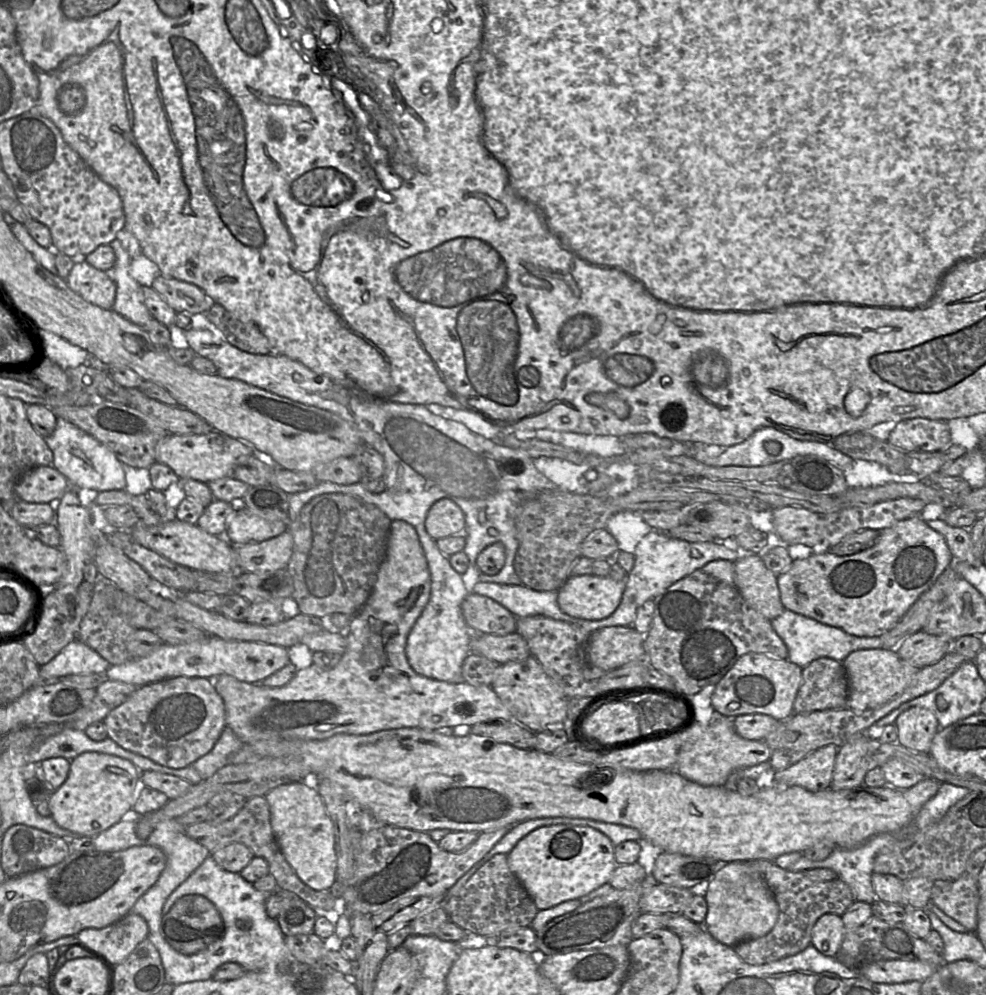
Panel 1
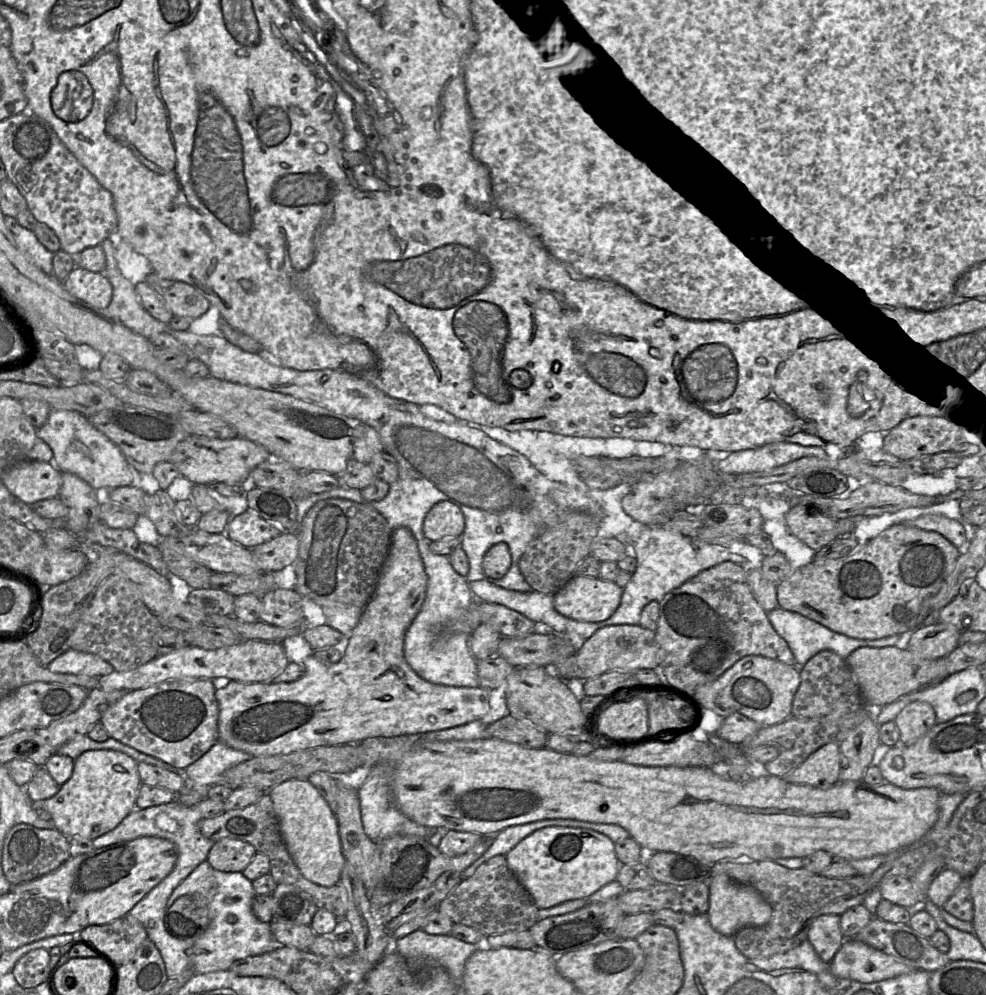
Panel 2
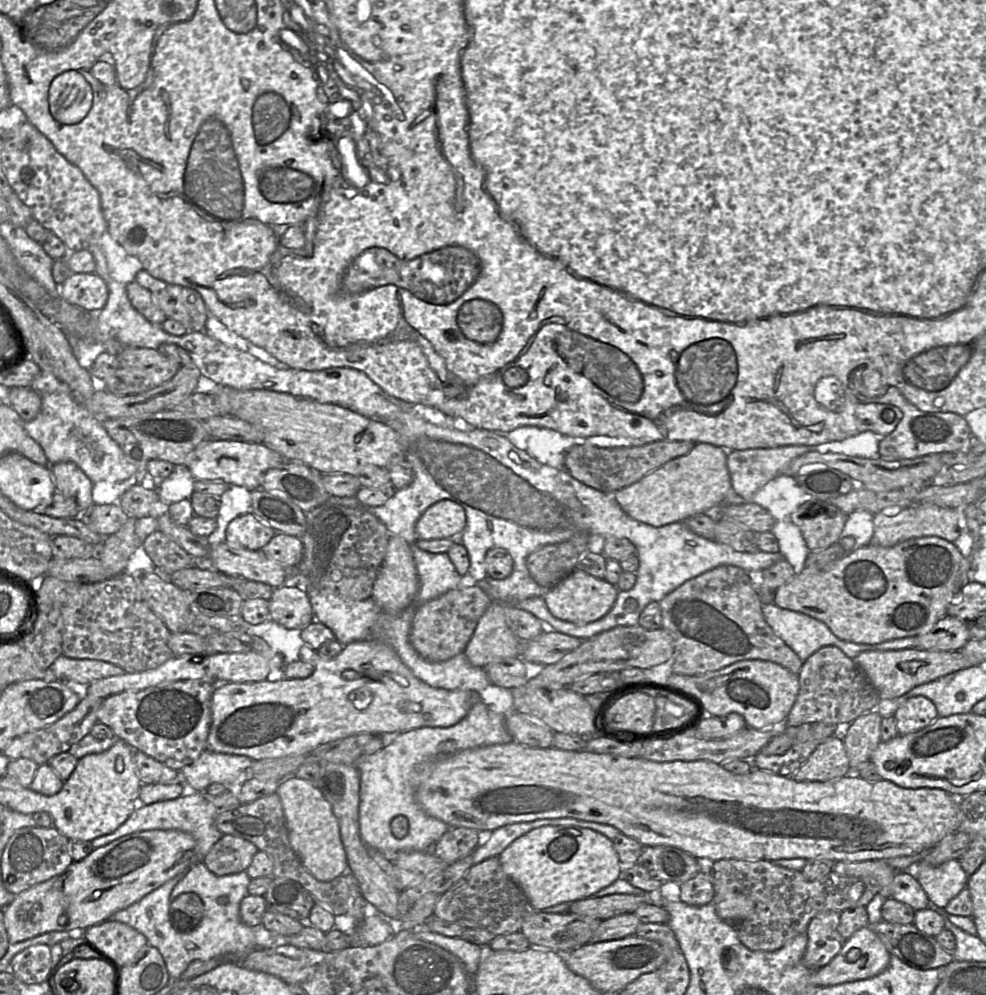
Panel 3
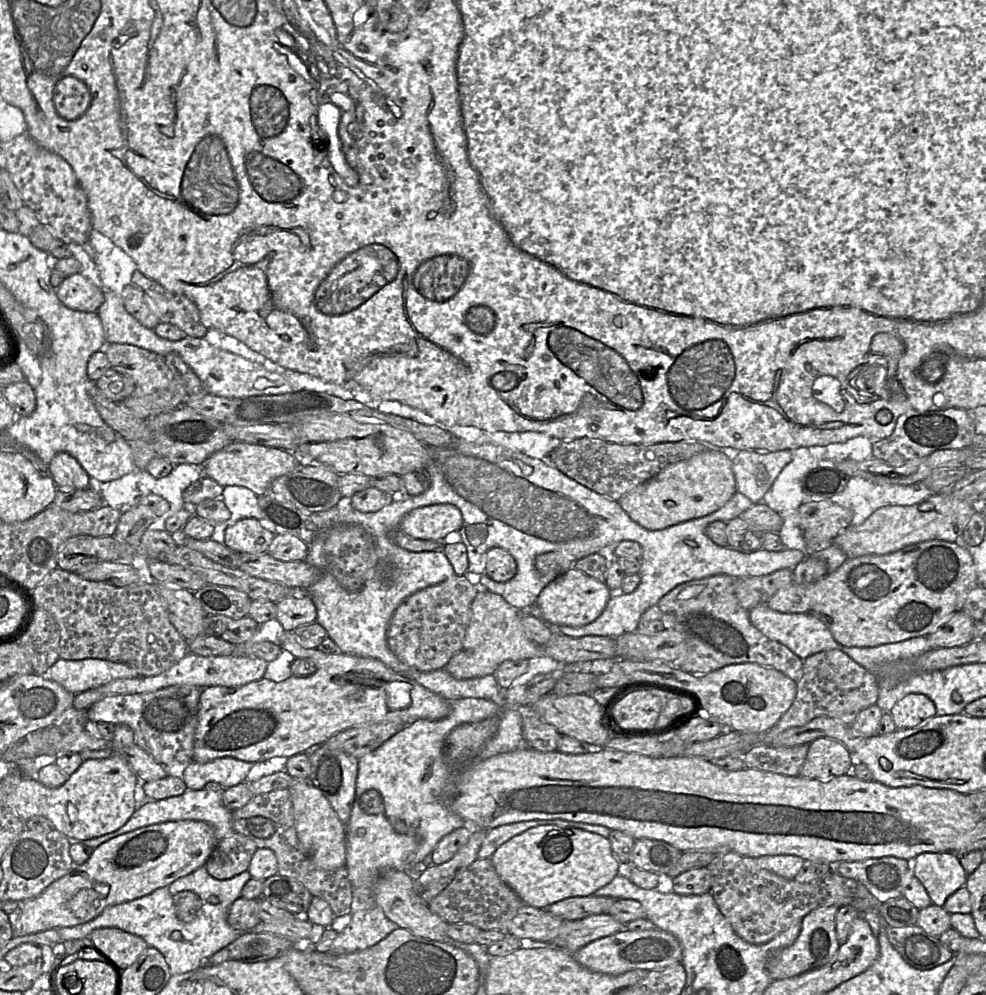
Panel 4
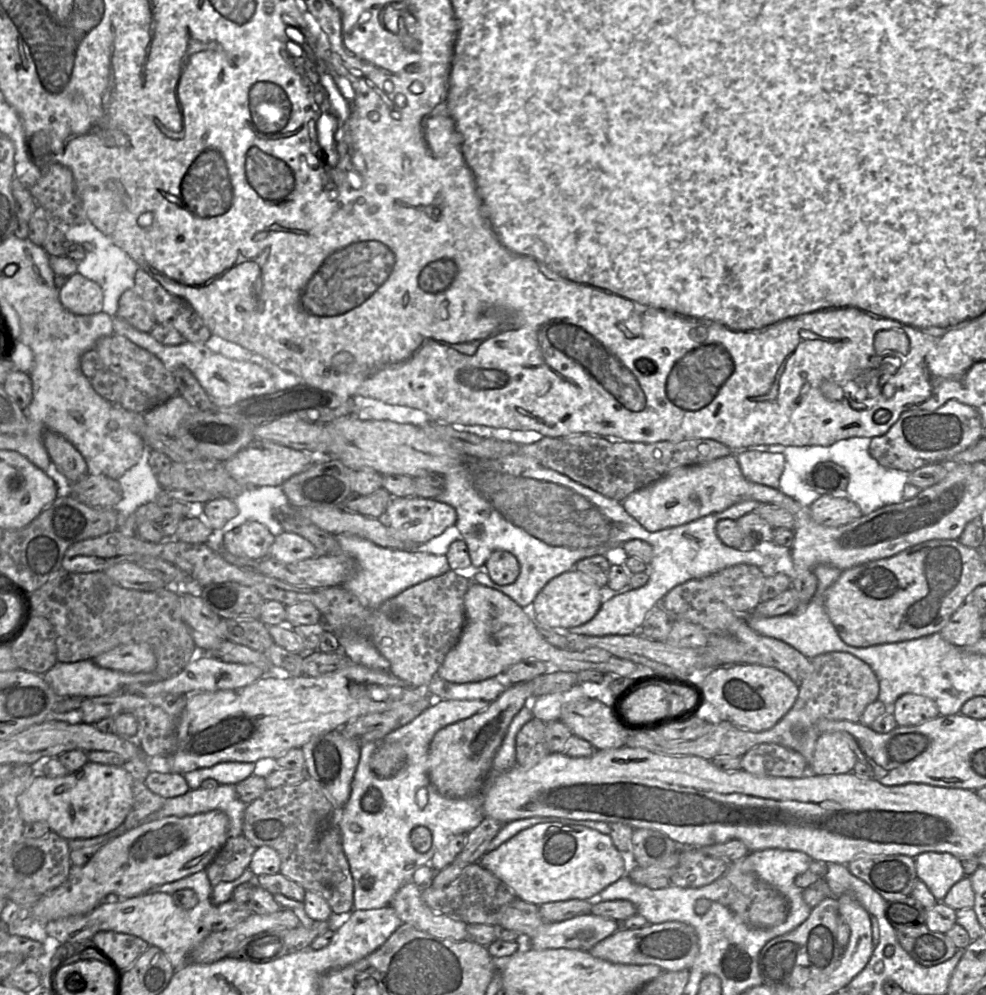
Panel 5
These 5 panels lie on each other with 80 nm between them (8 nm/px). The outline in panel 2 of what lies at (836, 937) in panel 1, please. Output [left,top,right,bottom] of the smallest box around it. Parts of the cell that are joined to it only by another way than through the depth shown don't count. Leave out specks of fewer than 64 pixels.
[808,914,845,963]

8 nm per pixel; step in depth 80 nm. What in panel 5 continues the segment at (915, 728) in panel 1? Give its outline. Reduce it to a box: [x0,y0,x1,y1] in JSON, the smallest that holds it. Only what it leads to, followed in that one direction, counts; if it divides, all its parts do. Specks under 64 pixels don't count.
[890,693,940,726]

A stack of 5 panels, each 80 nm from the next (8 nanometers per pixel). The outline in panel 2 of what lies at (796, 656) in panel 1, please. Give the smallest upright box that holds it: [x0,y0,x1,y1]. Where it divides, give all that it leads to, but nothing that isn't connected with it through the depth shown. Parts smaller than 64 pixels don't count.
[767,608,906,667]

